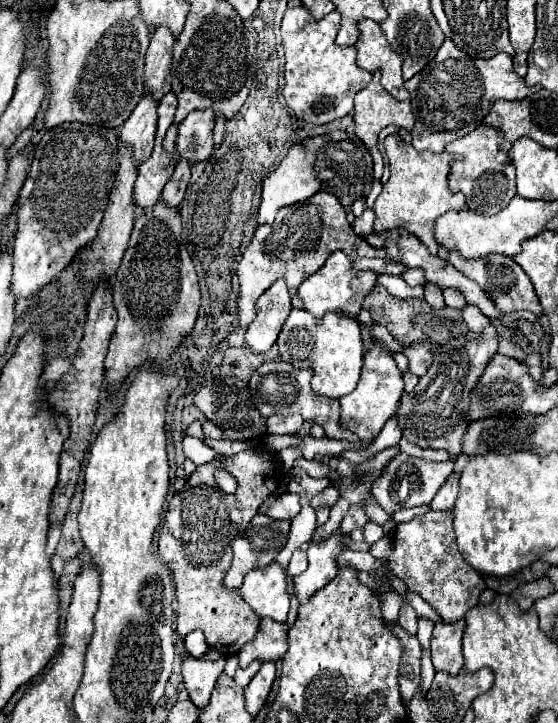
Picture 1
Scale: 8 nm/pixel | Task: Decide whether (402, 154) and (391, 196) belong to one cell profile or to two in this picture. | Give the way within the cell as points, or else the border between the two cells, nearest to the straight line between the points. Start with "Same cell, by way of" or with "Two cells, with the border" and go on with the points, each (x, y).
Same cell, by way of (396, 174)

